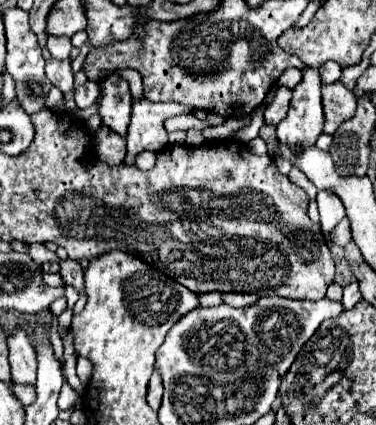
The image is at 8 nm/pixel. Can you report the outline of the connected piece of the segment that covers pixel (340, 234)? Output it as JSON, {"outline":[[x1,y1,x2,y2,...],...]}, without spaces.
{"outline":[[344,218,344,220,330,232,330,240,332,240,332,244,336,244,336,246,346,246,346,244,352,240,348,218]]}

